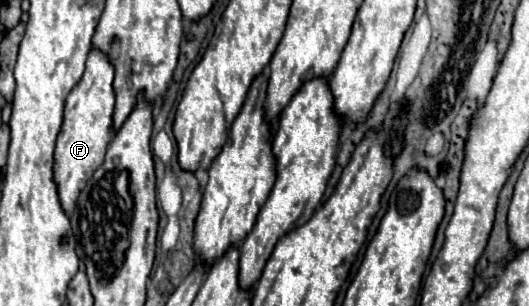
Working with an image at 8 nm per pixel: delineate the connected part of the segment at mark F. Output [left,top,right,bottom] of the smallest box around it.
[54,50,114,214]

